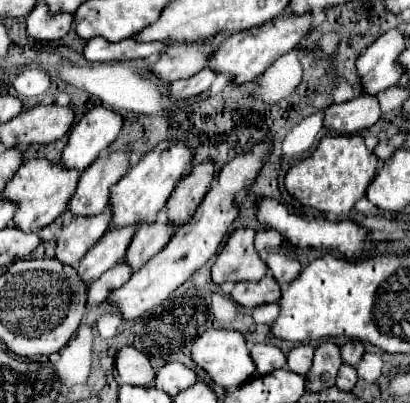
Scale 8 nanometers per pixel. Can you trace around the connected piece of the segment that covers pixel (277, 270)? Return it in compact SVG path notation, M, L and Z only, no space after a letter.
M283 253L267 255L265 265L267 265L269 273L275 277L275 281L279 285L291 283L299 275L299 271L301 271L301 263L295 261L293 257L289 257L289 255L283 255Z

